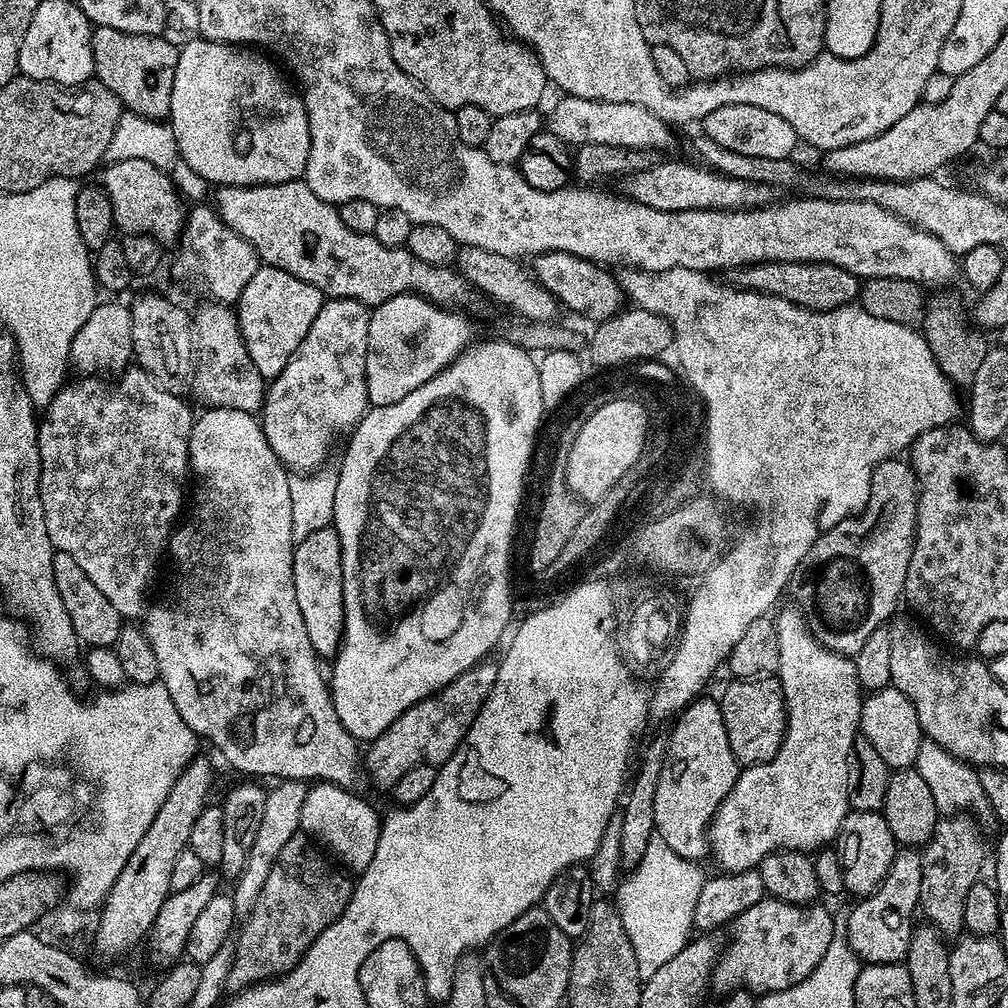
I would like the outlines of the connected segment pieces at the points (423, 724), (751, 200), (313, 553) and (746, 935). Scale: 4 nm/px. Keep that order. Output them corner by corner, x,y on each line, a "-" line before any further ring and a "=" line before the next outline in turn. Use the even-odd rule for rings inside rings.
485,658
454,678
454,682
440,689
435,696
427,696
402,713
380,737
367,745
362,760
367,779
372,779
384,790
391,790
394,782
398,782
398,778
402,778
402,774
406,774
406,770
411,770
413,766
445,764
456,753
456,747
464,740
474,718
478,718
490,690
494,690
499,669
497,661
=
668,160
665,164
653,163
652,167
644,172
632,172
629,176
623,177
623,195
642,206
671,212
711,208
735,212
738,208
762,208
765,204
773,203
774,190
768,184
755,184
730,178
699,163
691,163
687,164
684,160
=
335,527
314,530
293,547
294,594
298,594
298,610
306,622
306,634
317,657
335,657
344,639
344,595
342,594
342,546
=
765,898
754,906
750,906
750,910
736,917
730,925
732,941
729,944
727,941
726,947
721,951
720,958
716,962
716,969
712,971
711,991
727,994
743,990
753,994
767,994
786,990
806,979
814,970
814,966
822,962
826,950
830,950
830,942
837,935
836,924
832,921
831,914
822,905
823,903
820,902
787,904
781,900

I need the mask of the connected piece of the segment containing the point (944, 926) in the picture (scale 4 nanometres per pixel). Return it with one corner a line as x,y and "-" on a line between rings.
948,814
936,821
934,834
928,843
923,845
922,858
922,890
920,891
919,911
931,927
940,931
945,938
956,938
965,931
964,915
966,914
966,890
981,879
980,867
984,864
984,840
980,837
977,821
968,814

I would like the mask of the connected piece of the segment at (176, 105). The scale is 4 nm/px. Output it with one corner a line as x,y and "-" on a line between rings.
203,38
180,48
167,119
174,130
179,159
185,160
190,171
209,180
212,186
233,184
251,188
253,184
285,184
304,175
312,145
308,111
303,95
271,62
267,55
251,47
219,44

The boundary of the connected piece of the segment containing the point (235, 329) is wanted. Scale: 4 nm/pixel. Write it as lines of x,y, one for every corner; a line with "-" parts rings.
207,303
194,312
192,327
199,351
201,348
208,355
208,372
197,371
191,377
190,392
208,408
233,408
245,414
259,413
264,406
266,381
250,359
250,350
246,350
235,311
227,304

